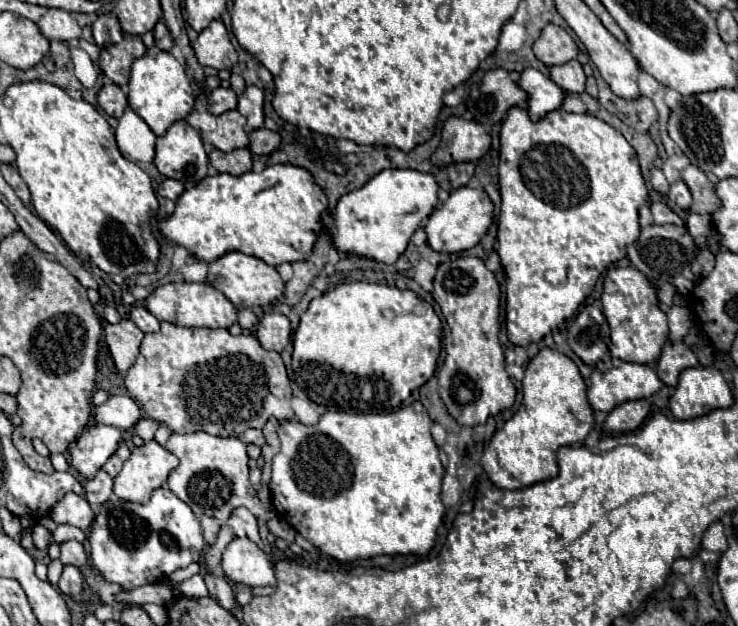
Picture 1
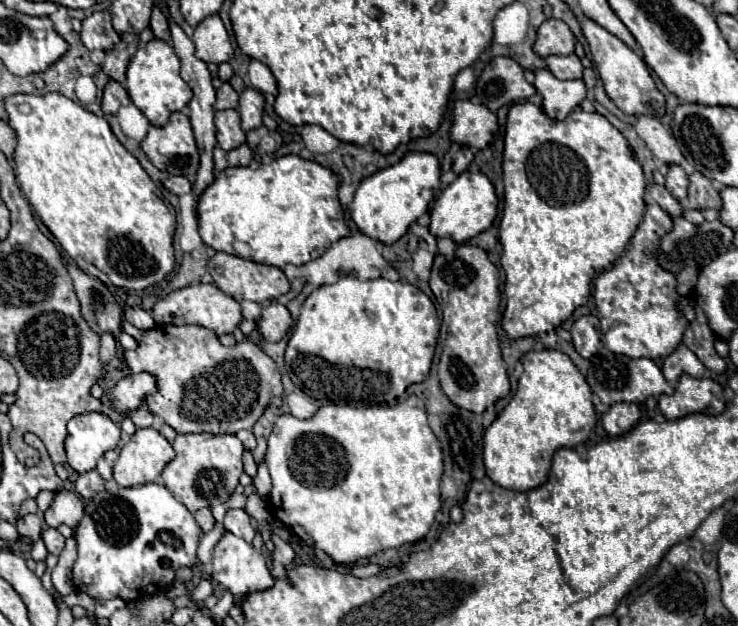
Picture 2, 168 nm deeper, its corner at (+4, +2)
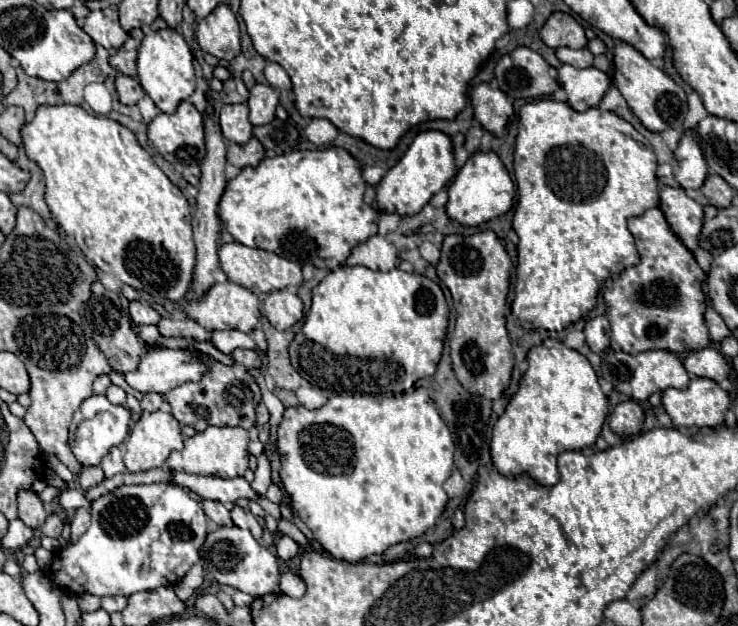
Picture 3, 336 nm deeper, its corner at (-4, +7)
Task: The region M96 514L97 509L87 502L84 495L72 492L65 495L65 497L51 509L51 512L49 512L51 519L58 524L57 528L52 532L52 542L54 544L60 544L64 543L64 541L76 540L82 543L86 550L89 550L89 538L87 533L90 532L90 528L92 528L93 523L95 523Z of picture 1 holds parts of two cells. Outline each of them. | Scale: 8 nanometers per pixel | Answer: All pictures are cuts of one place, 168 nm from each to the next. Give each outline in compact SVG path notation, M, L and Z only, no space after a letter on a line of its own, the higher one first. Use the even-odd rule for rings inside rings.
M72 492L65 495L49 512L55 523L77 527L86 533L90 532L95 523L96 514L97 509L87 502L84 495Z
M58 524L57 528L52 532L52 542L60 544L70 540L79 541L85 546L86 550L89 550L89 538L86 532L77 527Z

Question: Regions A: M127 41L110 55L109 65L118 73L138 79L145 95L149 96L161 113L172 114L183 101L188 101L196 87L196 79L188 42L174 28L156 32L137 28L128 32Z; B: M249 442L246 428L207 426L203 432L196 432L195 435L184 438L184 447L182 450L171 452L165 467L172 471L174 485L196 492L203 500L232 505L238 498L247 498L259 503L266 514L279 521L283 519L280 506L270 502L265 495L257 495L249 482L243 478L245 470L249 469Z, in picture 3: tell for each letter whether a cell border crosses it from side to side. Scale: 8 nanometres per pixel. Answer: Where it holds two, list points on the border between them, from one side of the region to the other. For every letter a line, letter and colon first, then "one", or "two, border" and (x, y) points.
A: two, border (145, 30), (139, 42), (135, 60), (138, 78)
B: two, border (172, 472), (181, 471), (194, 475), (210, 475), (224, 478), (242, 477)

